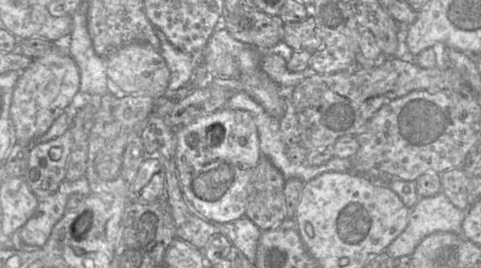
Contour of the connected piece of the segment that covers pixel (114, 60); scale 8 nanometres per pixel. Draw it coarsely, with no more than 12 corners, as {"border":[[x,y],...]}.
{"border":[[148,43],[105,58],[109,81],[127,95],[159,98],[170,72]]}

